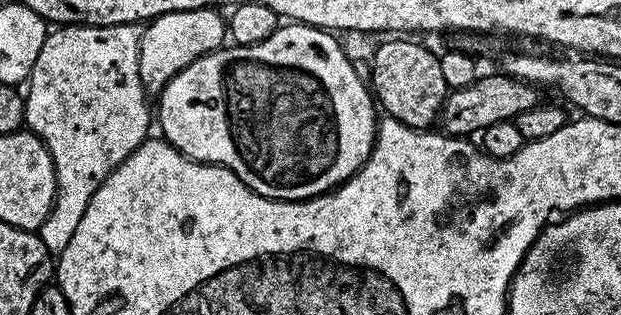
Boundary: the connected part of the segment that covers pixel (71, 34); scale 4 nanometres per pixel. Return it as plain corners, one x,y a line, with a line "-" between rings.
122,23
121,25
109,25
108,27
84,27
82,25
63,25
52,30
48,34
46,41
41,45
41,53
37,53
37,61
33,65
29,78
25,83
26,100
26,126
48,147
54,173
56,173
55,199
44,223
40,226
37,234
41,237
42,243
53,255
63,252
69,245
69,240
73,237
73,232
77,229
78,222
84,216
85,209
93,193
97,191
105,177
109,175
113,168
125,160
144,142
150,134
150,127
153,127
153,111
147,108
149,96
141,85
141,73
139,72
139,54
141,53
141,37
143,36
143,23

